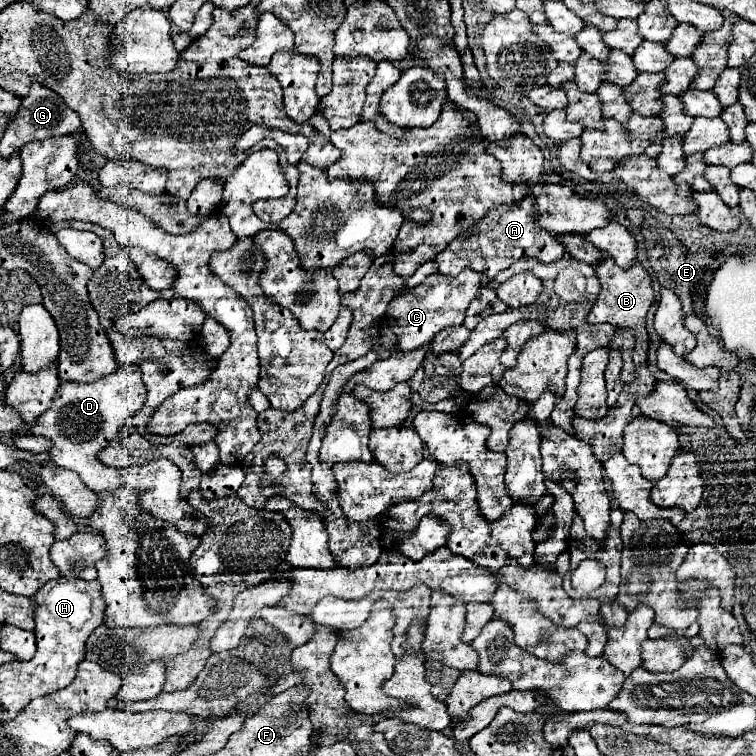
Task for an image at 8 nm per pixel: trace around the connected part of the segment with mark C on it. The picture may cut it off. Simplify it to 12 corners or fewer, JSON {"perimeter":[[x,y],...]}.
{"perimeter":[[433,274],[385,318],[403,352],[459,326],[483,274]]}

